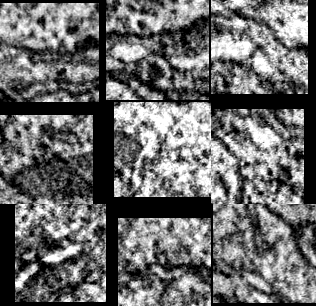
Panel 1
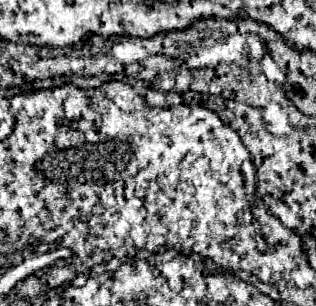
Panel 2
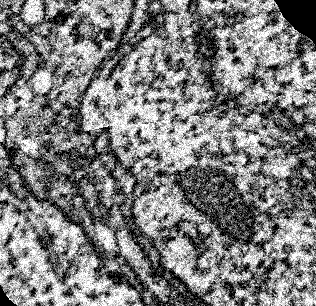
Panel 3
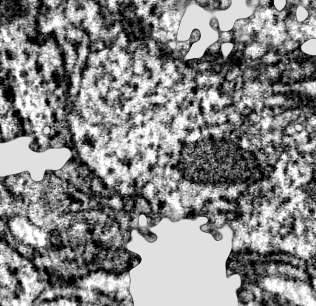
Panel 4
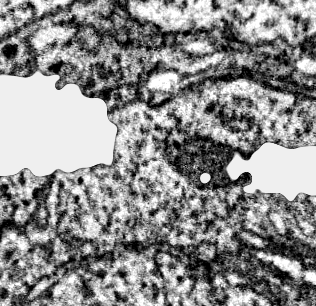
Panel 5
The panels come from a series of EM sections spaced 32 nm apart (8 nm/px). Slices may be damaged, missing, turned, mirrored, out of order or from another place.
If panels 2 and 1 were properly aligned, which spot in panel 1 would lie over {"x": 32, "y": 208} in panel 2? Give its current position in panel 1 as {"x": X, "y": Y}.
{"x": 46, "y": 204}

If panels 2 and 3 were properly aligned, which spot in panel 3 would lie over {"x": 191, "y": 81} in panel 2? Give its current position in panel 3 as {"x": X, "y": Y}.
{"x": 94, "y": 164}

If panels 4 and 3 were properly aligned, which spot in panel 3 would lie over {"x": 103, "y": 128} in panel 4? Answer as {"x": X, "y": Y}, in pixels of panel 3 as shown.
{"x": 116, "y": 101}

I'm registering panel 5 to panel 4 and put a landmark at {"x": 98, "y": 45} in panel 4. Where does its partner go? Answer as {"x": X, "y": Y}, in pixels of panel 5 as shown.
{"x": 67, "y": 237}

